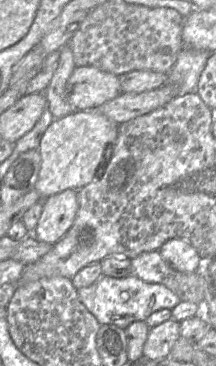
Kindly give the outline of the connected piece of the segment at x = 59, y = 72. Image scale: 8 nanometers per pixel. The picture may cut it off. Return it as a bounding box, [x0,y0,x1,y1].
[44,42,75,119]

